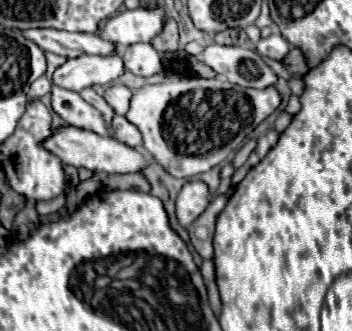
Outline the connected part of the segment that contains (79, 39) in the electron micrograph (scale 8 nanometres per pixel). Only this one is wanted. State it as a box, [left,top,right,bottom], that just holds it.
[20,29,114,57]

